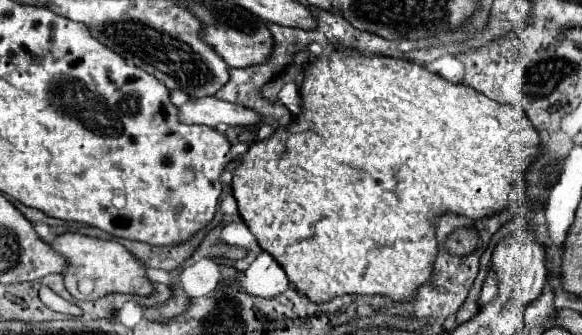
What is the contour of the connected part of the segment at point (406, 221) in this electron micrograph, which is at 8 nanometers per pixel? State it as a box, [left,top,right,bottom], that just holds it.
[231,48,539,302]

